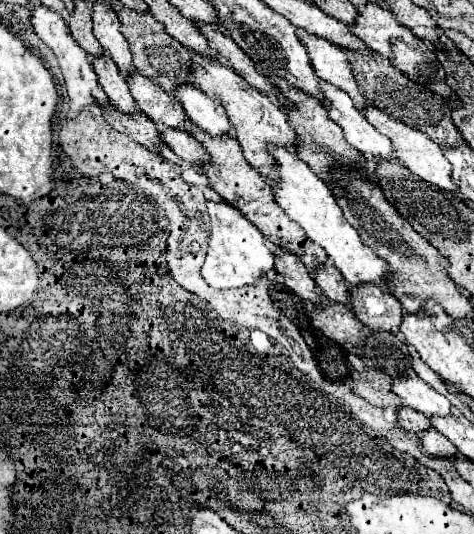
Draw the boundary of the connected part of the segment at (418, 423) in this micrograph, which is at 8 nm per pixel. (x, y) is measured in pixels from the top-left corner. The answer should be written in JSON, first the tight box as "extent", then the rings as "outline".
{"extent":[396,406,430,432],"outline":[[[400,406],[400,410],[396,410],[396,414],[398,414],[398,424],[408,432],[422,432],[422,430],[430,428],[430,420],[424,414],[420,414],[418,410]]]}

